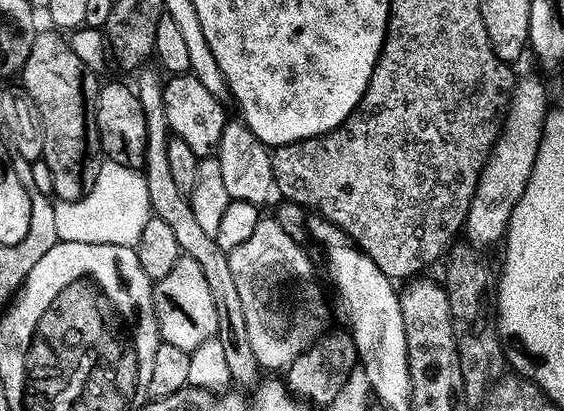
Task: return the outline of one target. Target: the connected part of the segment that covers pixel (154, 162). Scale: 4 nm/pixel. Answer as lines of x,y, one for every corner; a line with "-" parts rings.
154,73
137,74
138,85
136,92
140,99
140,107
144,109
146,120
146,161
142,164
141,172
146,178
150,212
155,217
164,219
172,230
176,243
180,243
182,256
196,259
204,279
208,283
208,292
212,295
212,303
216,307
216,336
224,346
224,359
228,363
230,380
235,386
247,385
252,387
260,379
260,366
252,351
252,343
248,340
248,323
244,323
244,306
240,303
240,295
236,291
236,278
232,276
230,254
217,246
217,239
207,235
196,220
190,206
190,198
176,187
176,179
172,176
172,166
168,164
168,143
172,136
166,128
164,115
164,99
162,98
163,82
158,81

